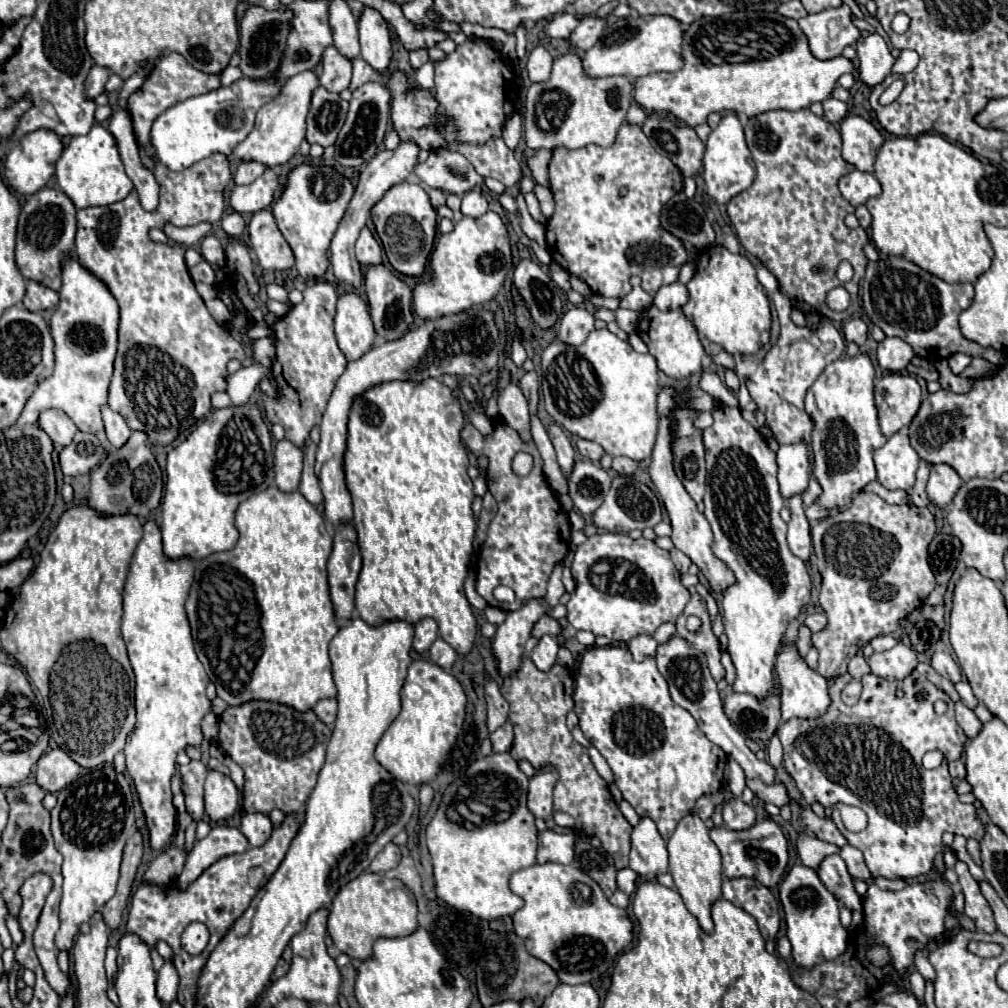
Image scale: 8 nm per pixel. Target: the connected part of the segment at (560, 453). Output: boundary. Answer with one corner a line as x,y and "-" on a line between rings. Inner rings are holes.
549,423
547,433
549,433
551,441
553,441
559,465
563,467
565,473
571,473
571,467
573,467
573,461
575,461
575,449
573,449
571,441
567,439
567,435
563,433
563,429
557,423

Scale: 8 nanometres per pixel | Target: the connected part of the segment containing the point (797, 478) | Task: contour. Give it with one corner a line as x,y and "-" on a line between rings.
807,441
781,445
777,451
777,465
781,495
787,499
791,495
803,493
811,475
811,451

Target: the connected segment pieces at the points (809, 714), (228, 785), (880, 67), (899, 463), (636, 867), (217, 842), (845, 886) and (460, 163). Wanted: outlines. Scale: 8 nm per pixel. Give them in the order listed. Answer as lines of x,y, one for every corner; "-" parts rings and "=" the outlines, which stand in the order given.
789,643
783,645
781,651
777,653
777,677
779,677
779,685
781,685
781,721
777,725
775,735
769,741
769,763
773,767
781,767
781,757
783,757
783,749
779,743
779,727
785,725
789,719
799,717
799,719
815,719
819,715
823,715
829,707
829,693
827,693
827,679
823,675
819,675
817,671
813,671
807,663
805,657
799,655
797,651
797,643
=
209,771
205,781
205,813
211,821
229,819
239,805
239,791
229,775
=
869,33
861,37
855,45
859,57
859,79
867,85
881,83
895,63
885,39
879,33
=
907,429
889,437
887,443
875,451
877,481
887,489
913,489
917,465
919,455
911,449
=
643,815
639,825
633,827
629,867
641,877
653,879
655,875
667,871
667,857
667,845
659,835
657,825
651,821
651,817
=
215,825
211,829
211,833
205,839
195,841
195,847
189,851
185,869
177,879
179,887
185,889
217,859
221,859
225,855
233,855
233,853
243,853
247,849
249,849
249,841
237,827
=
829,855
827,859
823,859
817,867
817,873
819,873
819,879
823,881
823,885
827,885
827,889
849,911
861,911
863,909
863,901
853,887
853,877
849,875
847,865
839,855
=
447,149
431,151
425,163
415,165
413,173
427,187
449,191
459,197
473,187
483,187
485,181
479,173
475,173
475,167
463,155

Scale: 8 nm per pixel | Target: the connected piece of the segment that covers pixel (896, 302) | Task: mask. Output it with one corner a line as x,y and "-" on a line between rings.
887,257
875,265
867,265
867,273
861,283
861,299
871,323
879,325
887,337
901,337
907,341
915,355
929,361
947,359
953,353
967,353
971,357
985,357
995,365
1001,365
1003,353
995,349
985,349
973,341
967,341
957,323
957,315
973,301
971,283
947,283
931,273
919,269
915,263
903,257

